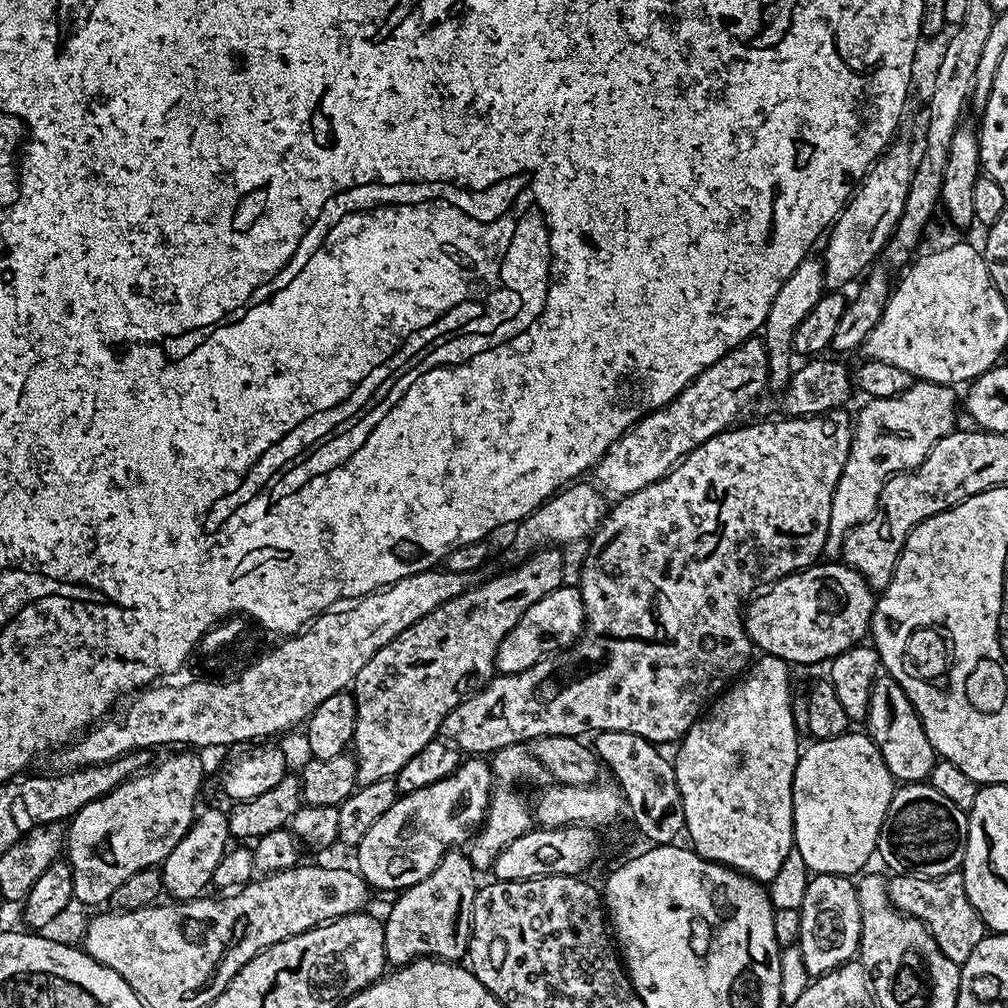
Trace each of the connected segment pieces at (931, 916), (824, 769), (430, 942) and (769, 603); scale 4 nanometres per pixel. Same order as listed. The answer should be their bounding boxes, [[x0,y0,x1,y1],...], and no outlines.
[[887,871,986,966],[792,730,896,875],[383,850,478,966],[744,562,877,666]]

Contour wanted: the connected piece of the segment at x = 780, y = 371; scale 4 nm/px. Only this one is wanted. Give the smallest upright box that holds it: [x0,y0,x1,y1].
[762,258,825,394]

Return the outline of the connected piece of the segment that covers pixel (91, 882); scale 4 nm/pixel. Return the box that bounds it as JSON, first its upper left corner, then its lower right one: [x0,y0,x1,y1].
[66,750,204,904]

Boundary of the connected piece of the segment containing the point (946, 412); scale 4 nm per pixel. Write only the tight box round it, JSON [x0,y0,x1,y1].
[823,381,956,560]

